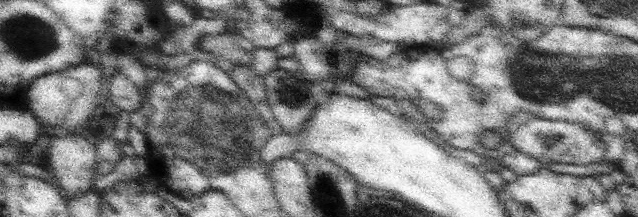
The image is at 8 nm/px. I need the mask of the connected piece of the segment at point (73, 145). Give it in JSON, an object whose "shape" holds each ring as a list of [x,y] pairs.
{"shape":[[[77,135],[57,137],[49,143],[49,173],[57,179],[57,189],[63,189],[67,199],[73,199],[85,191],[93,191],[93,179],[97,171],[97,143]]]}

